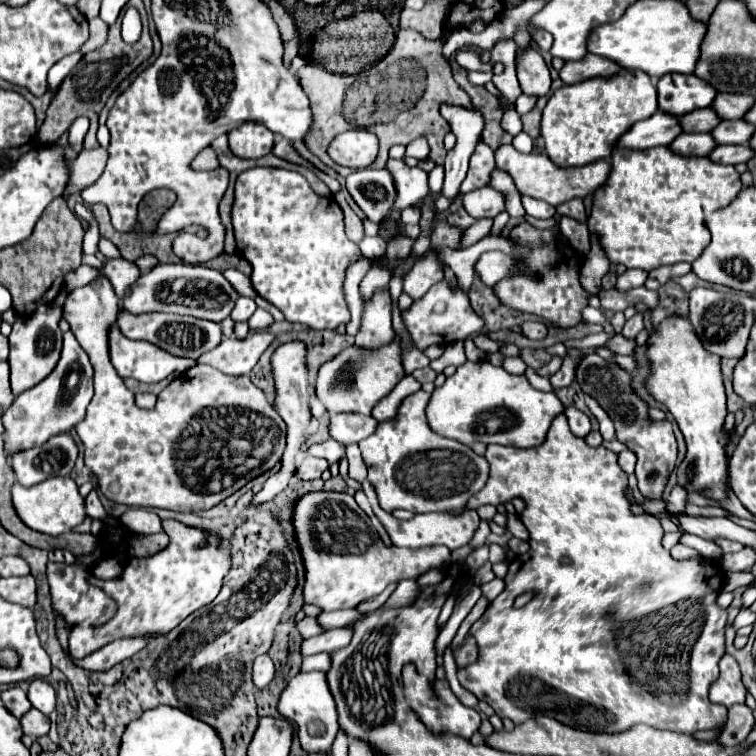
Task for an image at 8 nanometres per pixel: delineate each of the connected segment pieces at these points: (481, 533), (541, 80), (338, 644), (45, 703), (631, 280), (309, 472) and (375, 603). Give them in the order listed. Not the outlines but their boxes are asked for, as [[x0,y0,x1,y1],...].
[[469,520,491,550],[515,47,551,97],[301,625,353,655],[27,679,57,715],[616,269,649,291],[295,455,329,481],[356,583,397,614]]

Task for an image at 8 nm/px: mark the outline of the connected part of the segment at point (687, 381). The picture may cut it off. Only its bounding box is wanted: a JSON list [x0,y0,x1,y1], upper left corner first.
[645,315,735,501]

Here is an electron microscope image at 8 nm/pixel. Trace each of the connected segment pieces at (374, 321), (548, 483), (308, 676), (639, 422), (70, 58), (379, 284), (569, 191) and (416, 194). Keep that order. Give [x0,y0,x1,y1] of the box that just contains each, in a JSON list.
[[355,291,395,349],[451,407,727,735],[279,671,339,753],[575,353,677,499],[49,51,83,89],[359,267,391,301],[495,145,611,205],[386,159,429,209]]

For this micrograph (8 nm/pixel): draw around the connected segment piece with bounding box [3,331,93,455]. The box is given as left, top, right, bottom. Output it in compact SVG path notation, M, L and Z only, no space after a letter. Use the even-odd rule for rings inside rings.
M67 331L63 335L63 351L57 367L33 389L23 391L11 409L3 413L5 425L5 451L13 455L15 451L39 447L47 443L53 435L71 431L79 421L85 419L85 409L93 397L93 365L79 345L75 335Z

